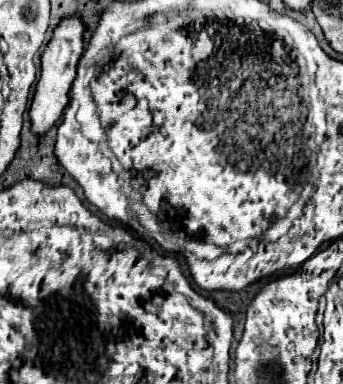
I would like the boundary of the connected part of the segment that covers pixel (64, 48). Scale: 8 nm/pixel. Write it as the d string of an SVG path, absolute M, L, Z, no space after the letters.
M64 18L60 26L54 30L54 38L50 40L50 44L46 46L42 54L42 76L40 76L34 102L30 108L30 120L32 120L34 134L46 132L62 116L68 104L68 92L76 78L76 64L82 54L82 32L84 32L84 26L80 18Z

